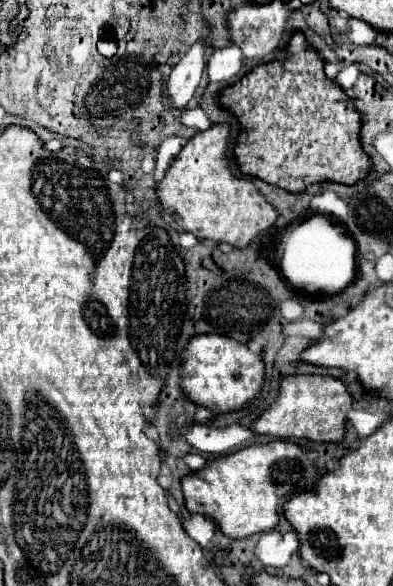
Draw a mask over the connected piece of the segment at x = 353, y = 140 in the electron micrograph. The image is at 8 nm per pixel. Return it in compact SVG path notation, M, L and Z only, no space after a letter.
M295 32L289 46L273 62L253 68L253 72L221 90L221 106L233 112L241 122L235 158L243 174L257 176L267 184L289 192L303 192L307 186L325 182L351 186L371 172L371 156L361 144L361 114L345 90L325 76L323 68L325 60L319 56L319 52L307 42L303 32Z

